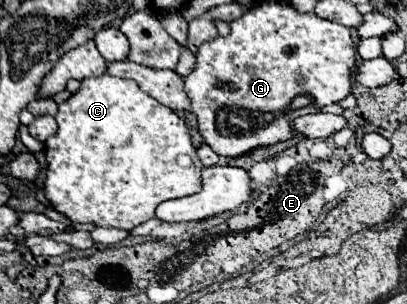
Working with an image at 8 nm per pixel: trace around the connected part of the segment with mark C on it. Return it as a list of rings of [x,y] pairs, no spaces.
[[[102,74],[80,82],[80,90],[60,104],[56,134],[46,140],[46,186],[44,194],[50,204],[66,214],[72,222],[94,222],[96,226],[136,228],[150,220],[158,204],[196,194],[202,188],[202,162],[192,146],[190,132],[176,112],[162,106],[158,100],[140,90],[130,78]]]

